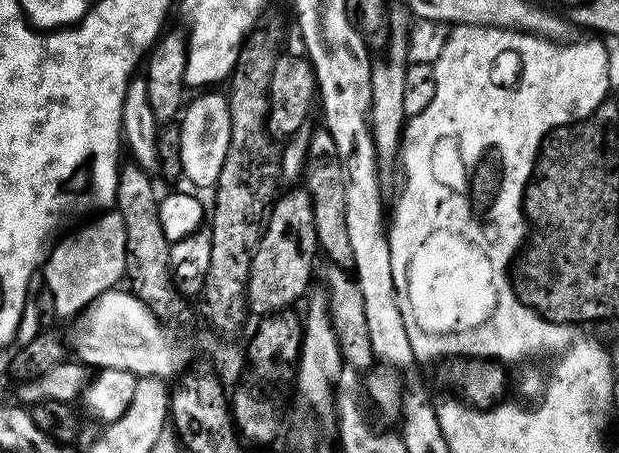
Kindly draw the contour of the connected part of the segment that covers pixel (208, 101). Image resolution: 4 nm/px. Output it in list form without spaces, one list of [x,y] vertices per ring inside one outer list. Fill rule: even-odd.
[[[202,91],[194,102],[185,106],[181,114],[182,130],[178,133],[178,161],[182,164],[182,173],[198,189],[213,190],[220,179],[220,167],[224,167],[224,157],[228,155],[228,147],[232,139],[232,119],[230,118],[230,102],[225,92]]]

